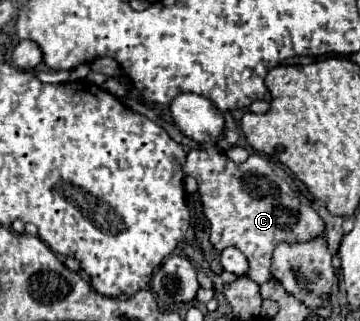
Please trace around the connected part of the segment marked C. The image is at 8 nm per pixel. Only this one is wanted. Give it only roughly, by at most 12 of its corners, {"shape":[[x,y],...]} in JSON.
{"shape":[[190,150],[210,242],[270,280],[272,250],[324,234],[268,156]]}

